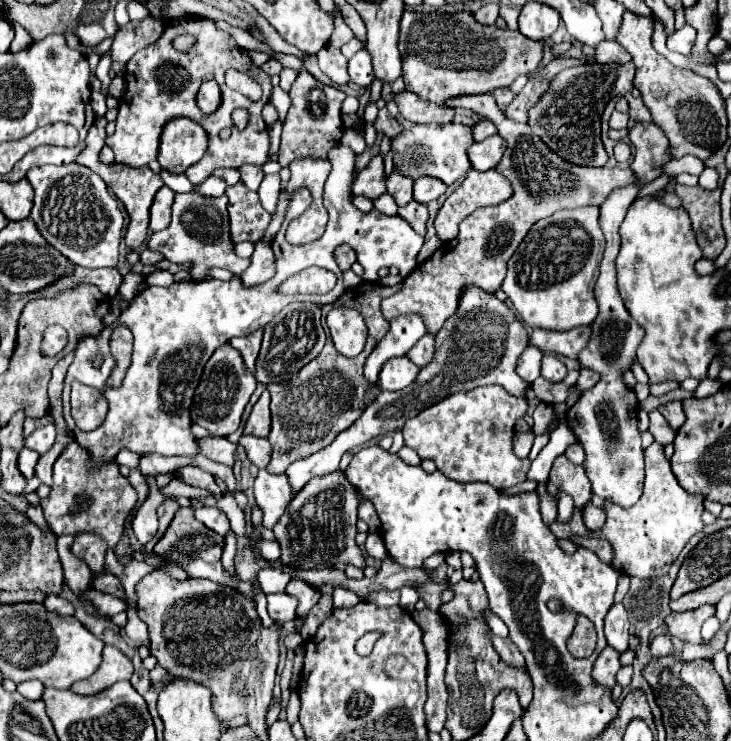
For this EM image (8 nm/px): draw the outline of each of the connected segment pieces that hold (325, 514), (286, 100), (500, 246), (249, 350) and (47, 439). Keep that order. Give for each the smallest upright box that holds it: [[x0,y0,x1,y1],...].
[[273,470,365,568],[271,86,291,120],[381,94,635,334],[231,328,263,372],[25,424,55,454]]

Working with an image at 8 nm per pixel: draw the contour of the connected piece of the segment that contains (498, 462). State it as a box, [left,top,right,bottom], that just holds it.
[403,386,529,490]

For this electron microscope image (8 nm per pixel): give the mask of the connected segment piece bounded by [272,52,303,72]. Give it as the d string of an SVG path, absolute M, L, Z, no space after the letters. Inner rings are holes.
M276 52L274 55L272 55L272 58L280 62L283 67L290 67L298 72L303 68L303 62L293 55Z

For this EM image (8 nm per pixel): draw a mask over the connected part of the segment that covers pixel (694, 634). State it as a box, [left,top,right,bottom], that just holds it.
[667,604,715,644]

